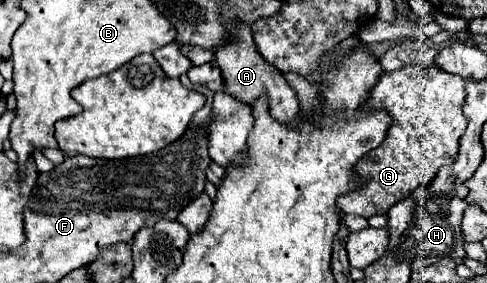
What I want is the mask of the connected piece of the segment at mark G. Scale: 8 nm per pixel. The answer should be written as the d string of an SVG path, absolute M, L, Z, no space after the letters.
M415 64L395 72L383 72L369 100L359 110L385 110L391 116L391 126L379 148L367 152L355 166L355 176L361 186L337 198L341 212L363 218L385 214L393 204L409 196L409 192L429 184L441 166L453 164L459 138L467 128L467 118L461 112L463 100L465 80L443 72L435 64L429 68Z

